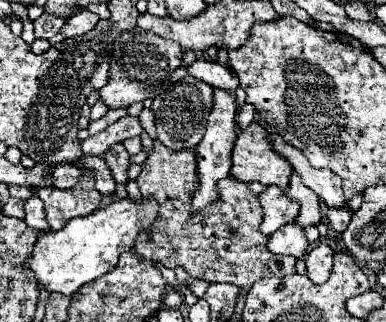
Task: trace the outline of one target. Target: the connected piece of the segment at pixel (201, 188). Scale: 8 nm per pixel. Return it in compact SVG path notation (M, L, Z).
M222 89L214 91L214 107L212 115L208 117L208 127L202 137L202 141L196 145L196 171L198 171L198 181L196 181L196 191L192 193L192 211L196 213L198 209L204 209L206 205L214 203L218 195L218 181L230 175L232 167L232 149L236 141L236 103L234 95Z

